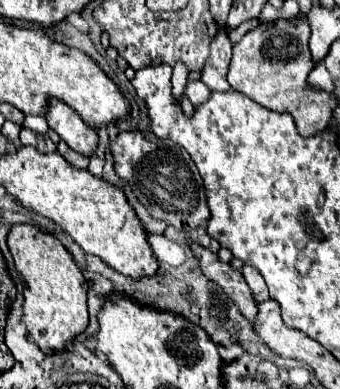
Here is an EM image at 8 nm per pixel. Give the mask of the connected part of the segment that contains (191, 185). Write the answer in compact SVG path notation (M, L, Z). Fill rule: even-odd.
M140 130L120 132L116 140L110 142L110 152L114 158L114 172L132 188L152 218L164 220L180 232L192 232L210 220L202 176L188 152L182 152L180 148L176 150L170 142L150 140L148 134Z

